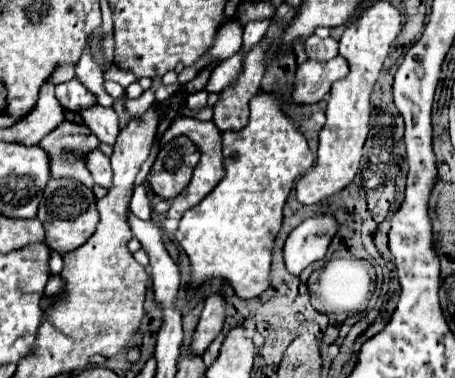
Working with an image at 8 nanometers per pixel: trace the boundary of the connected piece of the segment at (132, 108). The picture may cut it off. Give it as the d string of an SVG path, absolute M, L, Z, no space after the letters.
M153 78L153 88L145 90L139 98L135 100L127 100L125 102L125 110L129 114L129 118L143 118L143 114L151 108L151 104L155 102L155 88L161 84L161 78Z

